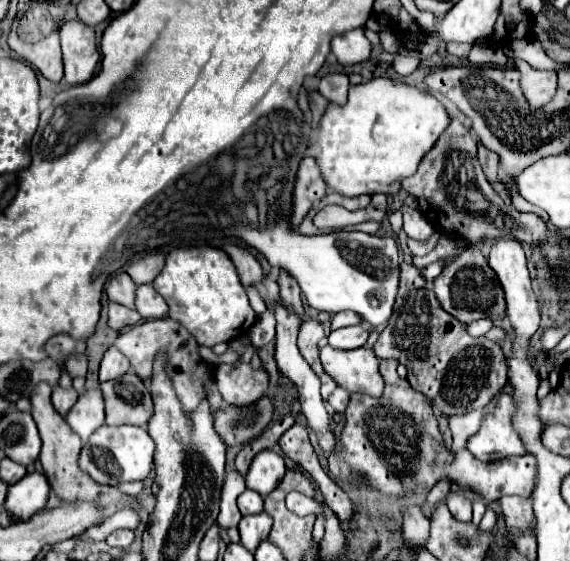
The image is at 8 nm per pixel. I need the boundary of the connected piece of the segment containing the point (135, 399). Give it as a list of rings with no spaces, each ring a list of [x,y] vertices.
[[[135,373],[101,383],[107,425],[147,427],[153,415],[153,401],[145,383]]]

